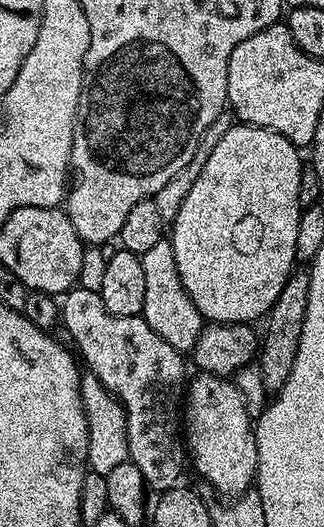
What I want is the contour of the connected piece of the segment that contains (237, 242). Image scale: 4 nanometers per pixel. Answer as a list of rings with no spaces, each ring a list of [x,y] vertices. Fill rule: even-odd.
[[[243,122],[233,123],[226,134],[214,146],[210,158],[206,158],[206,166],[202,166],[202,174],[194,178],[194,186],[190,186],[190,194],[178,206],[178,214],[170,222],[170,239],[174,246],[174,262],[178,262],[178,274],[182,278],[182,286],[186,294],[198,306],[200,315],[205,321],[214,324],[252,324],[256,319],[267,317],[268,311],[274,306],[278,294],[282,294],[282,286],[292,277],[297,267],[296,247],[298,246],[298,218],[301,214],[301,207],[298,198],[299,178],[302,167],[300,160],[301,153],[295,144],[291,144],[282,134],[278,134],[269,128],[255,128],[252,124]]]

